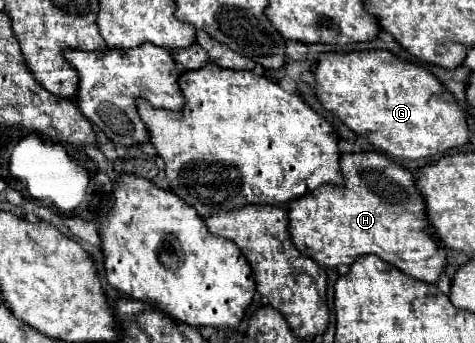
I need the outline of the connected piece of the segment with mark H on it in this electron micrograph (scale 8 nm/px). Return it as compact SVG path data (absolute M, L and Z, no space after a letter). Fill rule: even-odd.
M375 151L345 153L341 155L341 167L345 179L343 187L323 185L313 193L307 193L305 197L289 203L289 231L295 247L301 249L301 253L309 255L313 261L317 261L321 267L353 265L357 257L373 253L383 261L397 265L397 269L409 273L409 277L417 277L425 283L435 283L445 271L447 255L439 249L437 239L429 229L429 221L425 221L425 197L417 189L413 173L397 165L387 155Z

